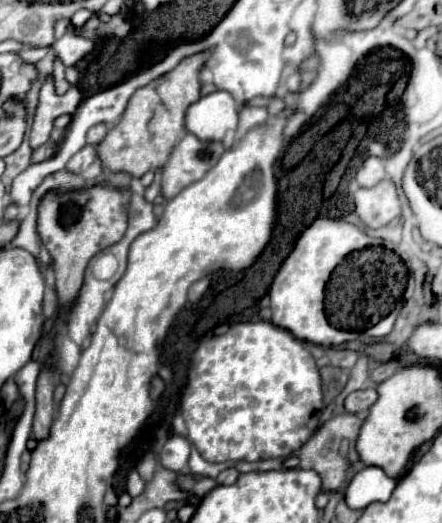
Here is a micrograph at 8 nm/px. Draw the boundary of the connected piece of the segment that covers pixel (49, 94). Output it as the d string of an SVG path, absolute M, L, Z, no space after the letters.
M53 78L45 80L45 84L41 88L39 106L35 110L31 136L29 136L29 144L31 144L33 150L37 150L41 144L47 142L47 138L53 130L55 118L61 116L61 114L73 114L79 106L81 98L83 98L83 94L76 86L72 86L67 94L57 96L55 90L53 90Z

